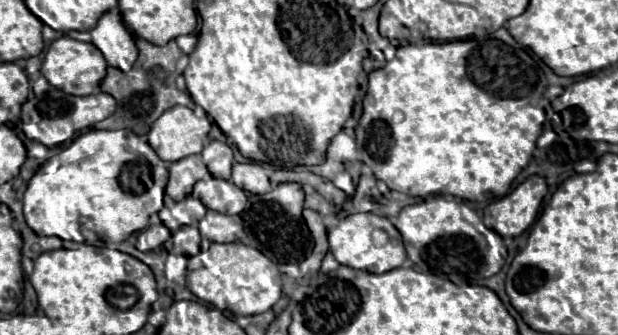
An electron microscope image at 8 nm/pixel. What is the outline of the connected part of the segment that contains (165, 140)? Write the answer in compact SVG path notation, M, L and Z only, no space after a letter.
M186 106L166 110L150 128L148 144L160 160L176 162L180 158L200 154L210 132L210 120L198 118Z

